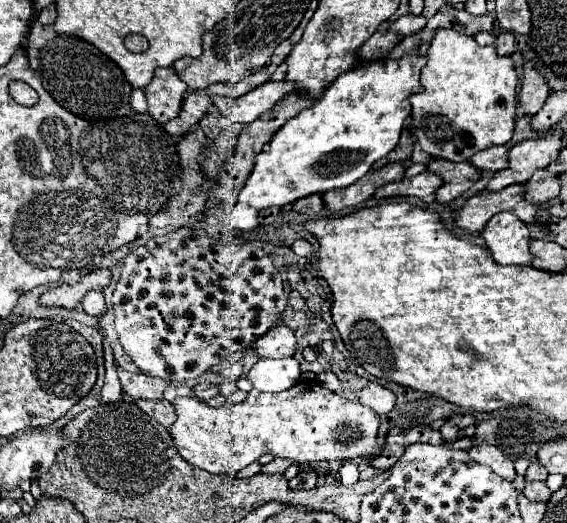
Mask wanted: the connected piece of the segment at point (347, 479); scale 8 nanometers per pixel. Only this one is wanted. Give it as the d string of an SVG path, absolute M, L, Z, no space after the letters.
M346 461L340 467L340 481L342 481L342 485L352 485L352 483L358 481L358 467L356 467L356 463Z

